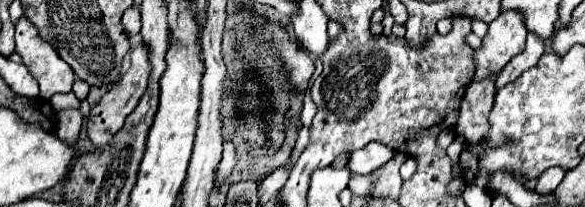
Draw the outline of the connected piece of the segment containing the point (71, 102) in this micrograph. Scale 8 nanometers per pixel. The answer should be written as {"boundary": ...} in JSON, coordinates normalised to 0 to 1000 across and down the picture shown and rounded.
{"boundary":[[[121,440],[118,449],[94,454],[84,483],[85,507],[96,546],[108,527],[128,522],[135,527],[138,488]]]}

